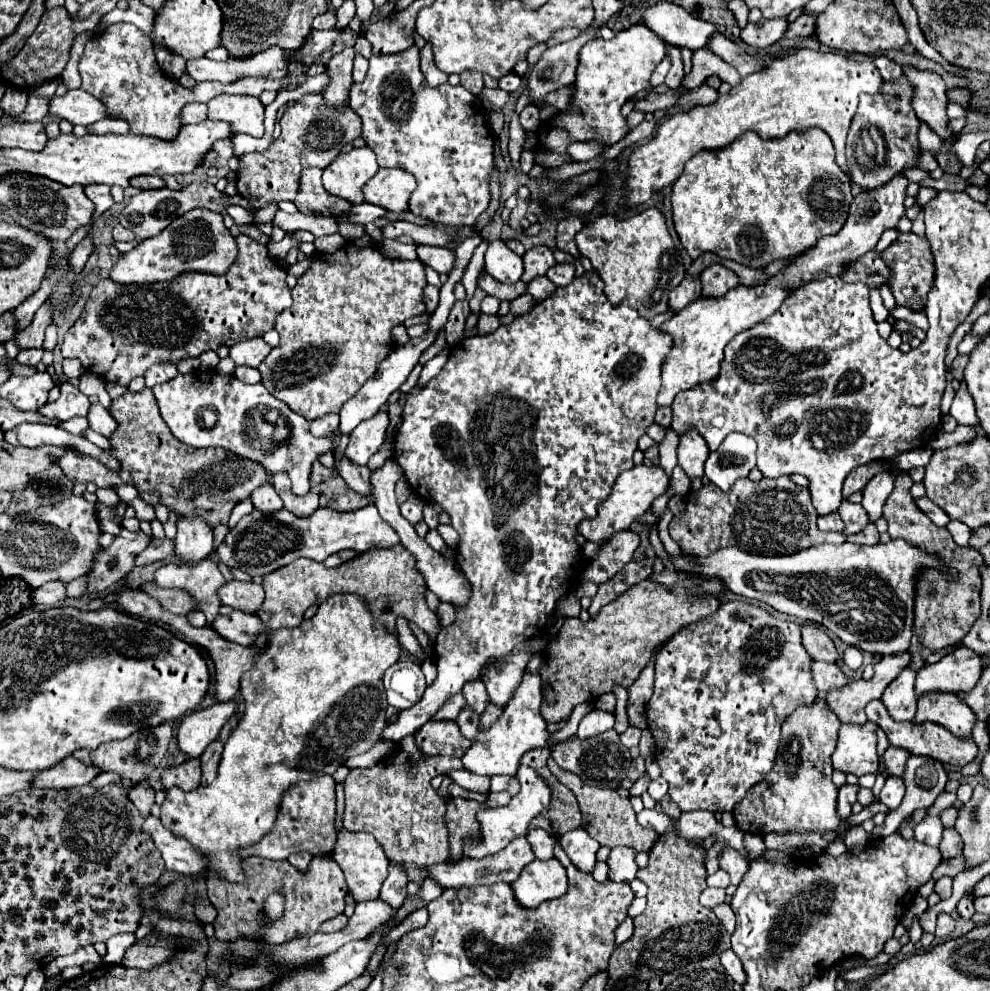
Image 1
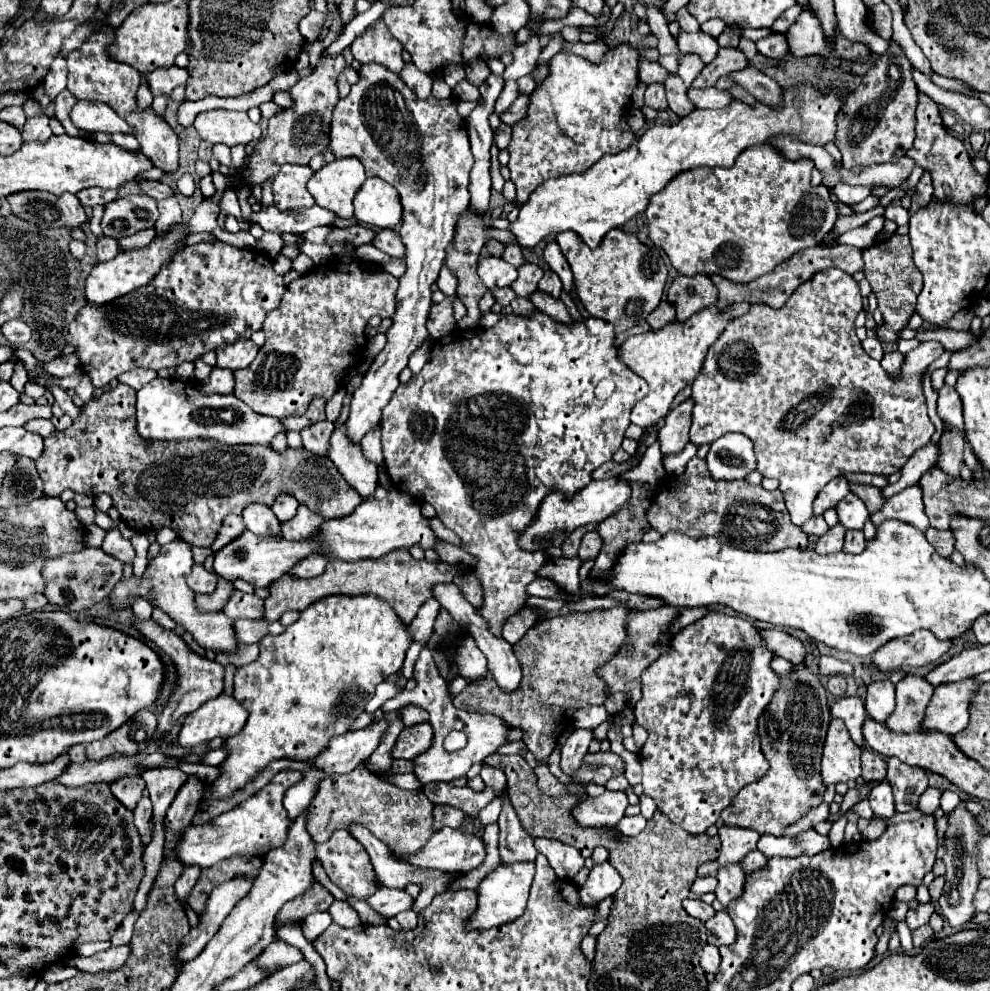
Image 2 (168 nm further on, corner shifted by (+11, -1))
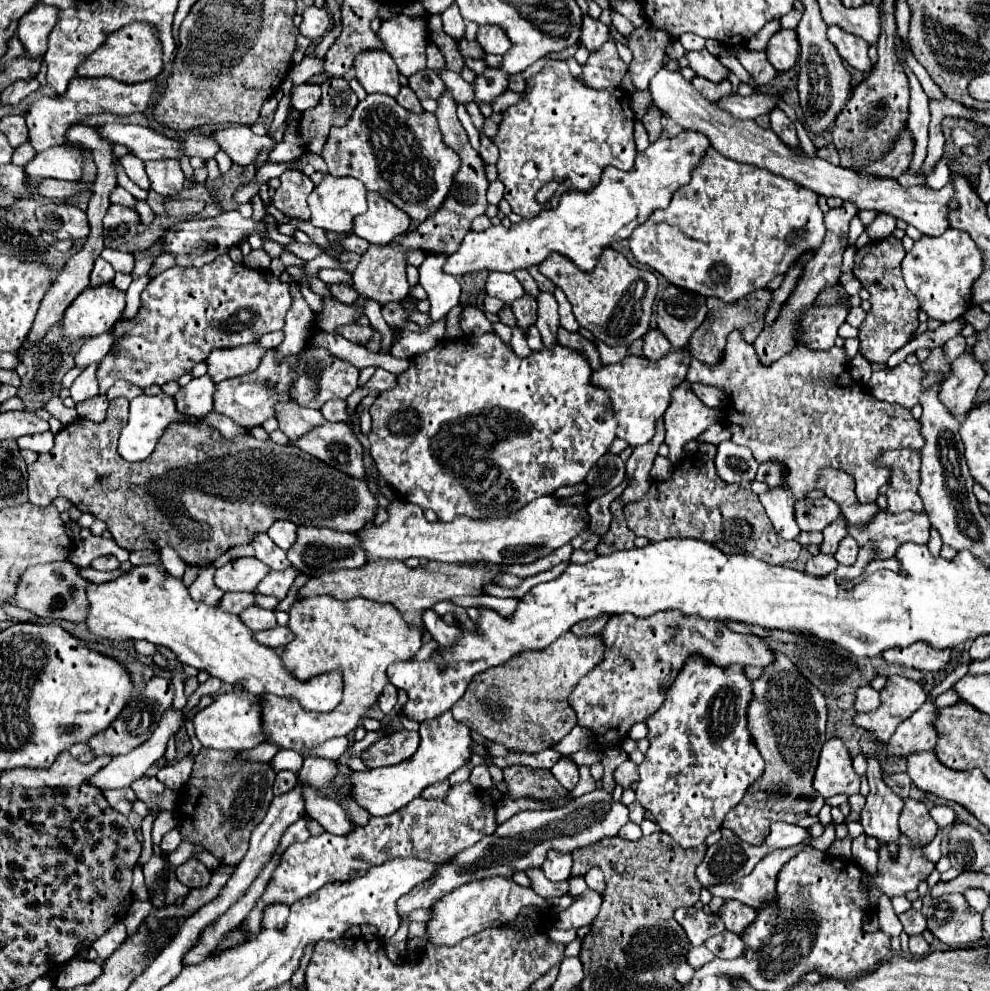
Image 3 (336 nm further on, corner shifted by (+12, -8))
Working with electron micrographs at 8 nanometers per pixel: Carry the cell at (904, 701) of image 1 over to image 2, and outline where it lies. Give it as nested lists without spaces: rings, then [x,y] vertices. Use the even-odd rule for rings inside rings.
[[[886,678],[880,682],[872,682],[866,692],[866,712],[878,720],[886,722],[886,718],[892,714],[892,708],[896,708],[896,686]]]

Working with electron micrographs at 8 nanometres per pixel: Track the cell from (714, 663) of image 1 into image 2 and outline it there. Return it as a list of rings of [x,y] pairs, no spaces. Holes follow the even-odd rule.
[[[712,610],[680,630],[672,638],[670,650],[642,674],[642,698],[634,706],[636,722],[648,730],[648,740],[640,750],[642,786],[658,808],[690,834],[702,834],[712,826],[734,796],[768,770],[760,750],[758,718],[782,680],[778,672],[772,672],[772,658],[774,652],[768,652],[760,630],[750,620]]]

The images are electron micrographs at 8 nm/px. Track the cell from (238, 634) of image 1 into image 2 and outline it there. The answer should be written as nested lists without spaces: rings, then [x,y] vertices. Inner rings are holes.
[[[264,618],[260,620],[236,620],[234,624],[234,636],[240,644],[254,644],[266,634],[282,634],[284,626],[280,622],[268,622]]]

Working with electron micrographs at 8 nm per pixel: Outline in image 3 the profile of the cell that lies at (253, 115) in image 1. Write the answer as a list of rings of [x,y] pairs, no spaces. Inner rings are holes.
[[[231,125],[227,129],[221,129],[213,135],[213,139],[231,157],[231,161],[241,167],[255,163],[261,151],[275,149],[271,137],[259,137],[245,125]]]

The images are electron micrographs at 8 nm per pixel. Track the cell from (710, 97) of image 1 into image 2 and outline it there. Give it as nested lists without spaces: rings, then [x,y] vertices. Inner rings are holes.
[[[688,88],[688,98],[694,102],[696,108],[724,108],[732,100],[732,96],[726,90],[716,90],[716,88],[706,88],[706,90]]]

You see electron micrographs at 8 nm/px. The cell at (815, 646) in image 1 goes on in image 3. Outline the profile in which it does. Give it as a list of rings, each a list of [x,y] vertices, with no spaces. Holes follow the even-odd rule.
[[[661,611],[651,617],[611,615],[601,631],[603,659],[571,691],[569,705],[577,713],[577,725],[593,733],[593,743],[605,749],[619,749],[637,721],[651,717],[665,699],[667,687],[683,669],[689,657],[699,655],[717,667],[755,665],[767,667],[773,655],[767,643],[755,635],[739,635],[721,621],[683,615],[681,611]]]

